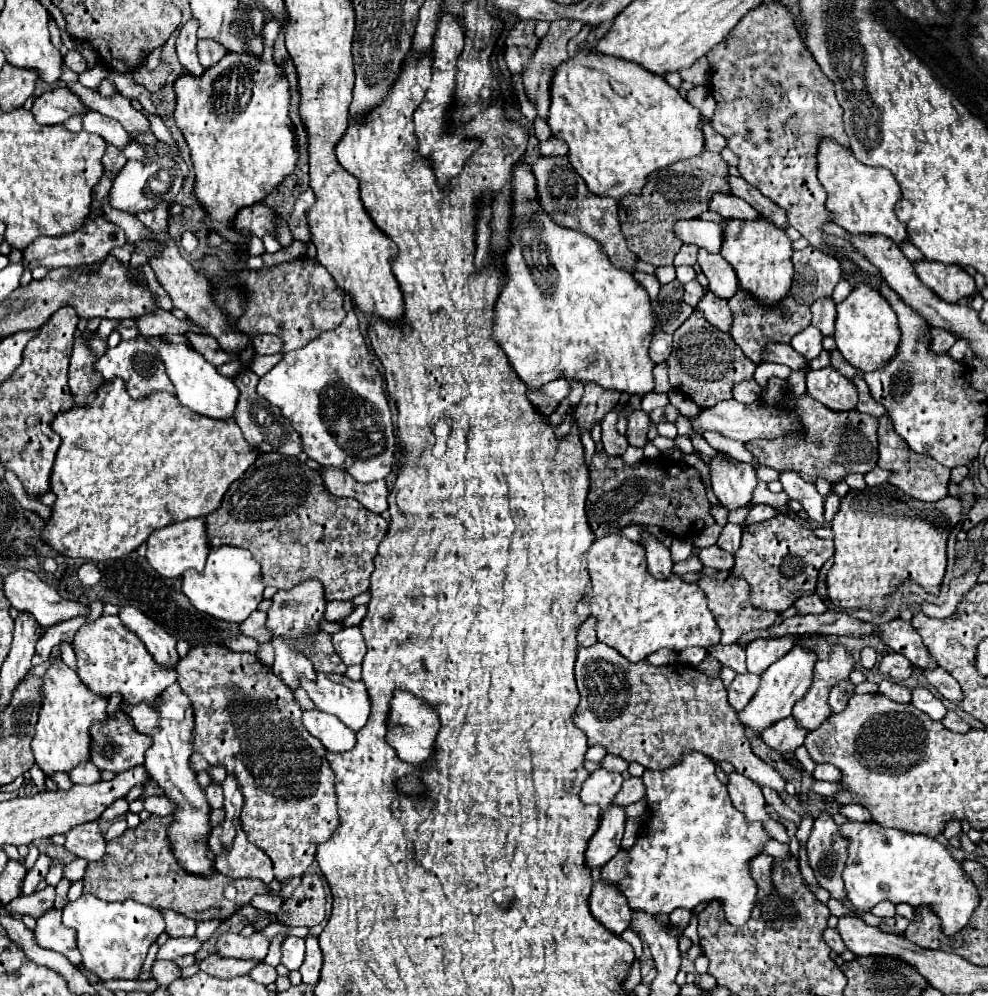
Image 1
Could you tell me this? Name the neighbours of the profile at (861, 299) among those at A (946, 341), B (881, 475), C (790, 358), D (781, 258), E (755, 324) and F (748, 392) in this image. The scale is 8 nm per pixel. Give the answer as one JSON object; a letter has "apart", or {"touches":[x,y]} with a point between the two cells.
{"A":"apart","B":"apart","C":"apart","D":"apart","E":"apart","F":"apart"}

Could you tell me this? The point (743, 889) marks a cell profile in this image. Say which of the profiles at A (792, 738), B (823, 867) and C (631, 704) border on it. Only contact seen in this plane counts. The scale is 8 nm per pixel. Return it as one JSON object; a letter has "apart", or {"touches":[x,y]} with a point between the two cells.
{"A":"apart","B":"apart","C":{"touches":[681,760]}}

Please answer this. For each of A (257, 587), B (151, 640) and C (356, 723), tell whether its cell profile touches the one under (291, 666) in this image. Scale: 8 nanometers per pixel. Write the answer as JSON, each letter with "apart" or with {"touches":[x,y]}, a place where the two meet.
{"A":"apart","B":"apart","C":{"touches":[306,677]}}

